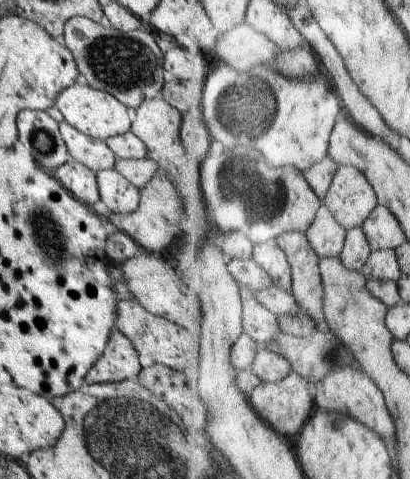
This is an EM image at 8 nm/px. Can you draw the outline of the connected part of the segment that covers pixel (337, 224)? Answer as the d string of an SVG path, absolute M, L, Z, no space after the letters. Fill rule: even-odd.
M325 205L321 208L317 221L309 229L308 236L322 257L341 257L347 245L347 229L333 210Z

